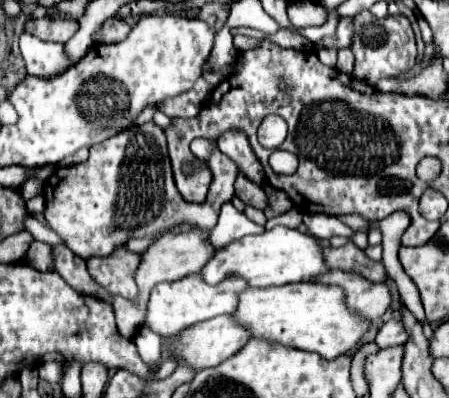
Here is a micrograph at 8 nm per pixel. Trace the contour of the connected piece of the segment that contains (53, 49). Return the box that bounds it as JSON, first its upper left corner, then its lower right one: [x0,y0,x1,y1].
[20,32,70,74]

